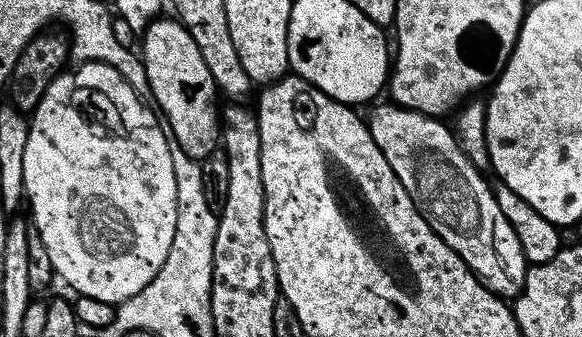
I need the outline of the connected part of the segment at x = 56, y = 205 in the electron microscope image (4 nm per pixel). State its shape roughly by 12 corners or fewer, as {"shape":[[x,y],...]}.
{"shape":[[101,62],[30,113],[56,277],[141,294],[177,230],[160,117]]}

